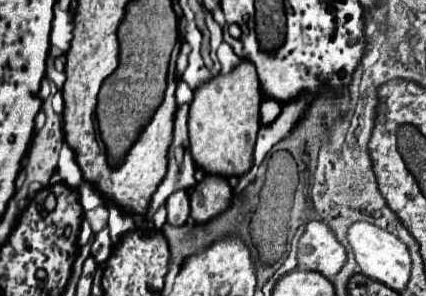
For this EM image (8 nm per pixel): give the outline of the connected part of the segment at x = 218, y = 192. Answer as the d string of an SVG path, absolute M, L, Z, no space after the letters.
M203 176L203 180L191 188L191 218L195 222L209 222L209 218L217 218L225 206L233 200L233 192L225 178L221 176Z

